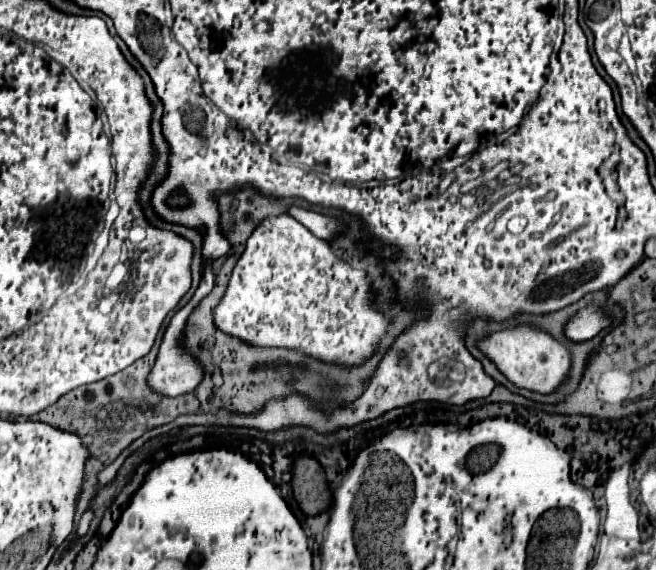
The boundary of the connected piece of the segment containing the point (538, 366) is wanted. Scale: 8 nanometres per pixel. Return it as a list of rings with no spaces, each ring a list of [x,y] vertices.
[[[526,324],[526,326],[506,326],[500,332],[494,332],[482,338],[478,350],[496,364],[496,368],[518,388],[526,388],[538,394],[552,394],[562,386],[572,368],[572,352],[566,344],[550,336],[548,332]]]

